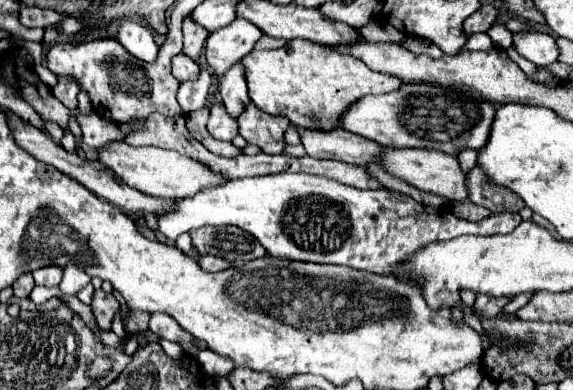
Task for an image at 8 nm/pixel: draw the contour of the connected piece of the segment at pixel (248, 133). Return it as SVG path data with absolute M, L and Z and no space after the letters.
M249 102L249 108L237 120L239 134L247 140L247 144L255 144L261 152L269 154L283 152L283 134L289 128L287 118L265 114L253 102Z

